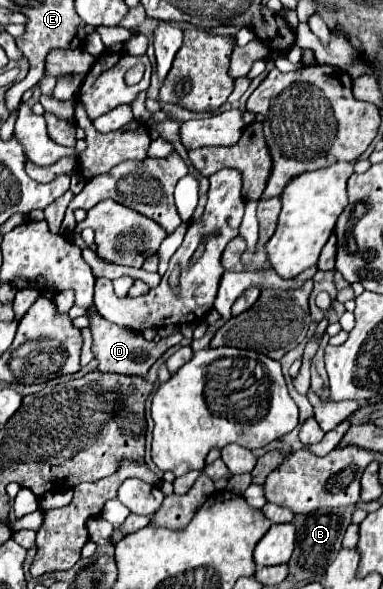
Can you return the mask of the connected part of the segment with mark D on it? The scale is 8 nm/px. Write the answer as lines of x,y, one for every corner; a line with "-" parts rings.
87,311
89,317
89,329
93,335
93,347
91,351
95,353
95,359
99,361
99,371
103,373
123,373
123,375
145,375
149,371
149,367
173,345
177,345
183,337
181,333
175,333
167,339
159,339
159,341
145,341
143,335
127,331
125,327
119,327
115,323
109,323
107,319
103,319
99,313
91,313

